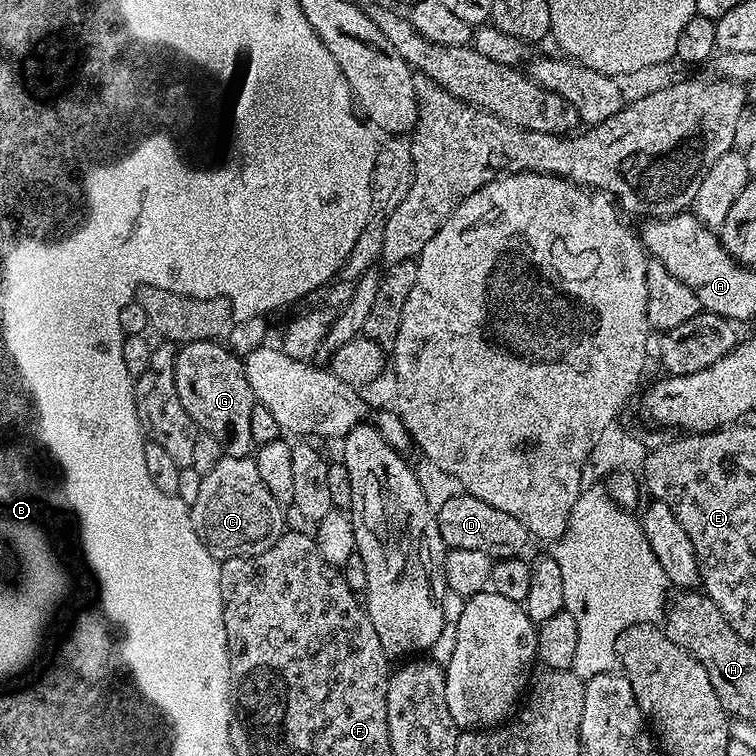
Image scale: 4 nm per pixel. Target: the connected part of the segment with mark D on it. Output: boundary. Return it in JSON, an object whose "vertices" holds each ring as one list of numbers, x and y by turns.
{"vertices":[[461,494,450,498,450,502,442,502,440,508,435,509,438,534,442,538,445,549,457,548,458,550,482,550,482,554,491,556,493,561,511,560,519,557,520,552,530,543,526,526,518,522,518,518,505,514,482,498,474,498]]}

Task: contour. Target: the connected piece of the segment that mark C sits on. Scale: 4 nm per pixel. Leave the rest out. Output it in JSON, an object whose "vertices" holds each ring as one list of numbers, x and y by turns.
{"vertices":[[221,455,220,461,203,473,199,480,200,485,196,488,196,497,193,498,192,504,190,500,192,531,198,534,201,545,207,548,209,553,220,558,262,554,262,550,270,550,270,546,274,546,274,542,278,542,278,538,284,535,285,509,274,498,274,494,266,490,266,482,262,482,262,474,258,474,258,466,251,455]]}

